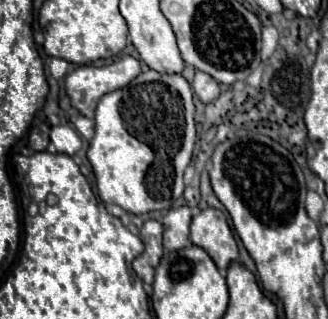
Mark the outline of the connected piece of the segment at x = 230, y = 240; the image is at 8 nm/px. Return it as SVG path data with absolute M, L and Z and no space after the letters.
M207 207L193 215L191 241L197 247L205 249L221 271L225 271L229 263L239 257L237 243L229 229L227 217L219 209Z

